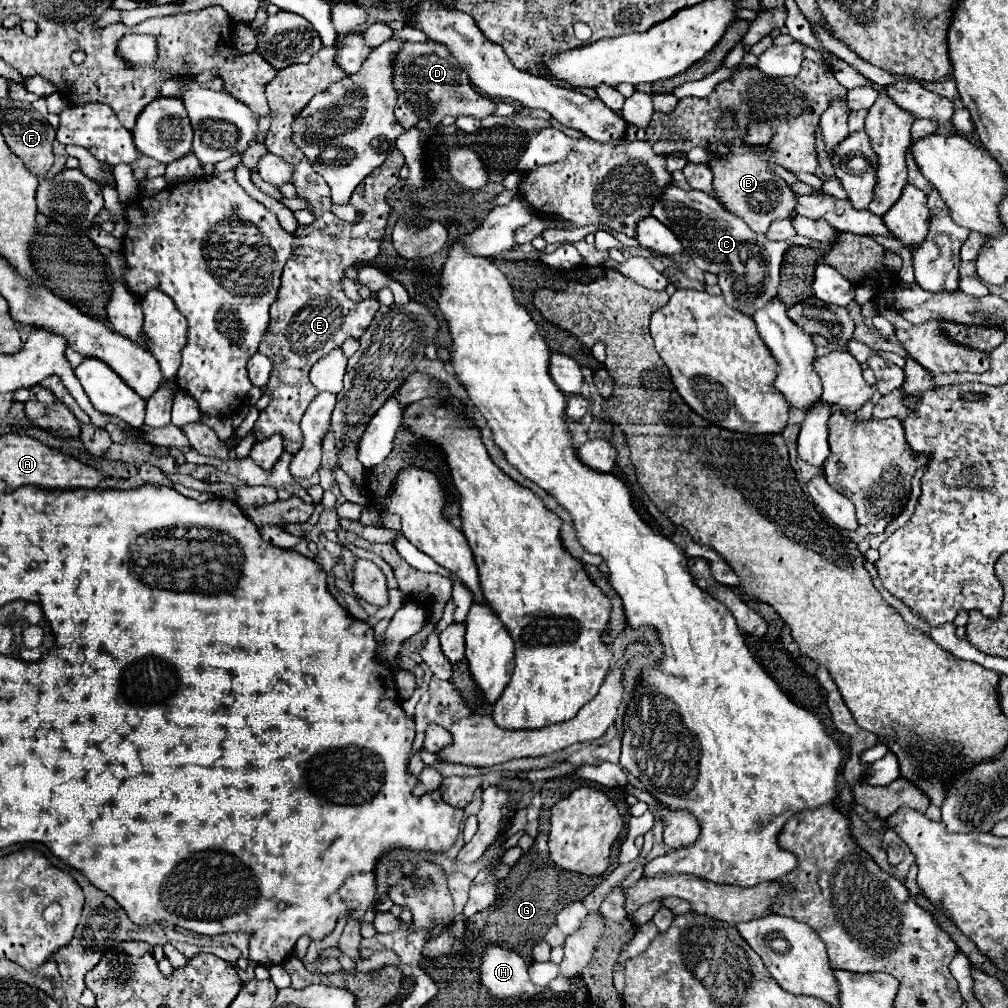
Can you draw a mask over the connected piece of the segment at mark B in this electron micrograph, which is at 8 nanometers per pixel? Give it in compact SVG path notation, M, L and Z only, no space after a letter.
M753 149L741 155L721 155L711 159L713 169L713 185L717 189L717 201L723 203L723 207L743 219L755 233L765 233L769 225L777 219L787 219L793 215L797 205L797 195L789 189L789 185L771 171L771 157L769 149Z

